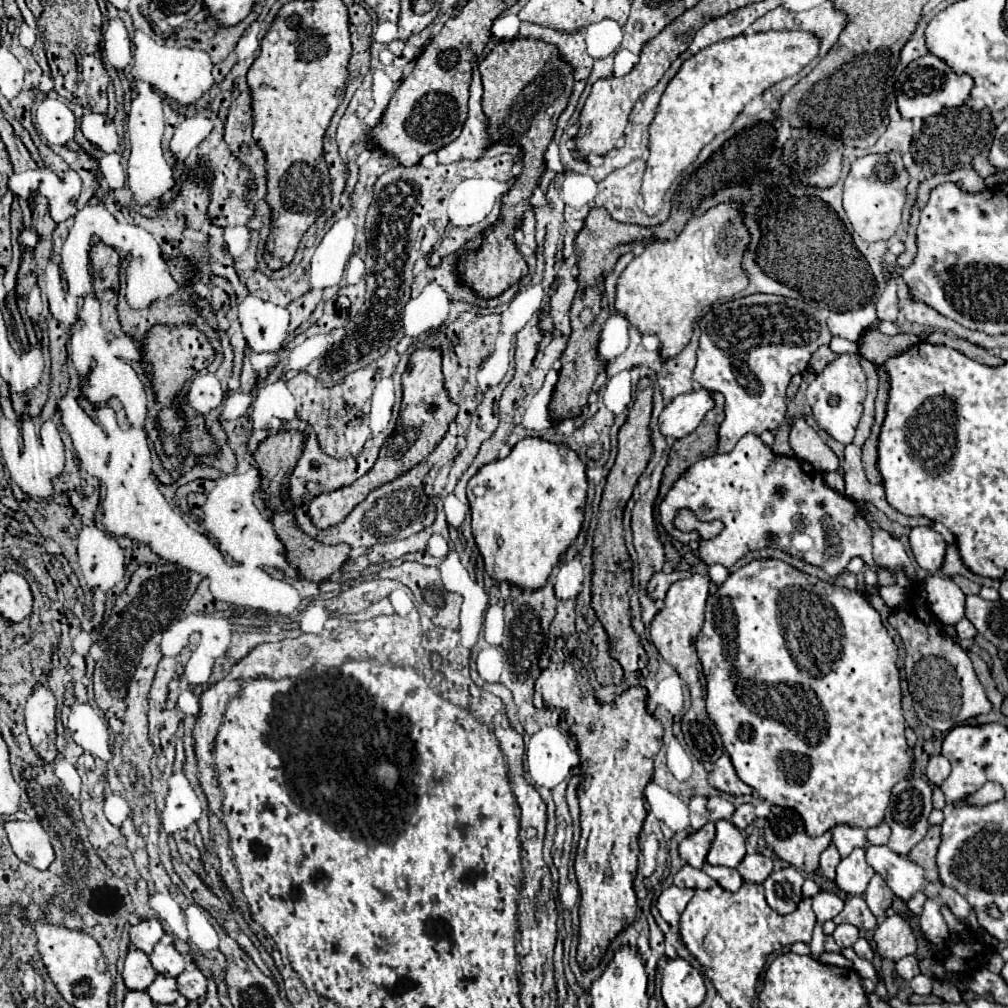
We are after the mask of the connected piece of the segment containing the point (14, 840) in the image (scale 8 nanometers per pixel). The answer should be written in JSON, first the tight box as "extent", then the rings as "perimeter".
{"extent":[5,820,55,870],"perimeter":[[[7,820],[5,832],[17,858],[31,864],[33,868],[47,870],[55,860],[49,834],[37,822]]]}

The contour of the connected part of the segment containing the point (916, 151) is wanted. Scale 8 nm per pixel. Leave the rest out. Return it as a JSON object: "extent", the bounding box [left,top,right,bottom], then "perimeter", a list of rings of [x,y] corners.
{"extent":[911,106,997,178],"perimeter":[[[957,106],[945,108],[941,114],[923,120],[921,130],[913,134],[911,154],[917,166],[931,170],[933,174],[949,174],[953,170],[973,168],[981,178],[987,178],[997,172],[997,168],[987,160],[991,142],[991,114],[987,110],[977,112],[969,106]]]}

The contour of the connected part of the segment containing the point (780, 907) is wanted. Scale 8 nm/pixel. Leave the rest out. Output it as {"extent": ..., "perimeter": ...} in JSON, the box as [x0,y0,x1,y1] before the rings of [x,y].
{"extent":[765,868,803,914],"perimeter":[[[795,868],[775,870],[765,882],[765,898],[769,906],[779,914],[789,914],[801,902],[803,876]]]}

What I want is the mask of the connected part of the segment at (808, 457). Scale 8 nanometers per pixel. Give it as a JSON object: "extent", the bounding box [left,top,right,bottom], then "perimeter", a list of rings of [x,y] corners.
{"extent":[789,418,839,472],"perimeter":[[[797,418],[791,424],[789,444],[797,458],[809,462],[819,472],[835,472],[839,470],[839,458],[835,452],[821,440],[821,436],[803,420]]]}

